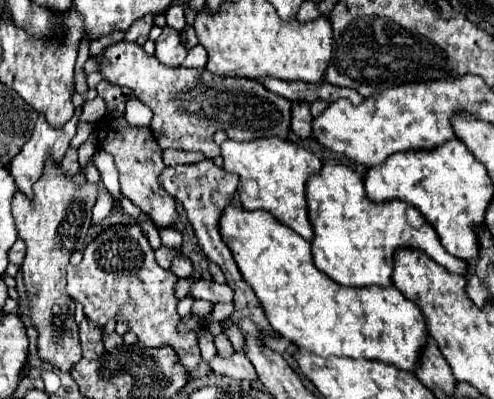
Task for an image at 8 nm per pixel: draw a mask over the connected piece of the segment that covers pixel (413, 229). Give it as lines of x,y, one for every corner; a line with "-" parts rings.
323,161
321,171
311,175
305,187
309,221
315,233
311,239
313,263
333,281
345,287
389,287
393,273
393,251
401,245
423,249
431,259
453,273
467,273
467,263
451,257
443,249
435,229
415,207
399,199
389,203
371,201
365,195
363,179
349,165
339,161

